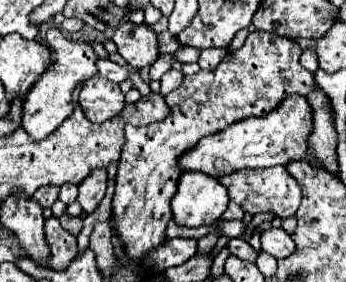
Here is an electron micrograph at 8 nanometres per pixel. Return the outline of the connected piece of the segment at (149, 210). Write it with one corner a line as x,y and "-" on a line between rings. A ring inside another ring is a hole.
252,30
244,46
228,52
214,70
200,70
194,76
186,76
184,82
166,96
172,108
168,118
150,126
126,126
126,144
118,160
110,220
128,260
142,262
148,252
166,242
166,226
172,220
170,198
176,192
180,176
176,162
188,148
196,146
200,138
220,132
238,120
268,114
288,94
306,96
314,90
314,74
300,66
302,52
292,38

